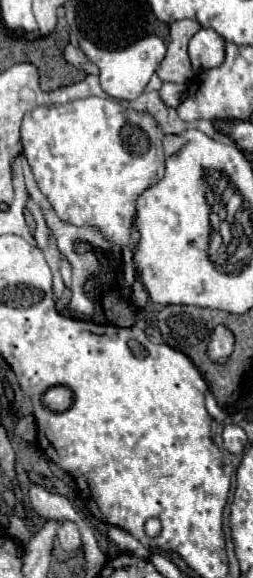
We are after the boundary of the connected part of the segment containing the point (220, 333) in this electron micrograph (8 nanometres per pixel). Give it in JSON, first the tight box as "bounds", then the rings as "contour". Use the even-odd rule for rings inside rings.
{"bounds":[208,326,234,362],"contour":[[[218,326],[212,334],[212,340],[210,340],[210,346],[208,346],[208,354],[214,362],[224,362],[230,352],[232,352],[232,344],[234,344],[234,338],[232,334],[224,328],[224,326]]]}

